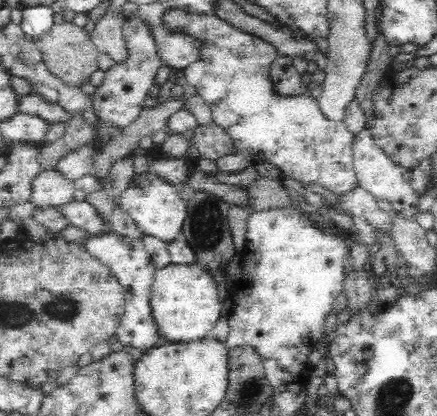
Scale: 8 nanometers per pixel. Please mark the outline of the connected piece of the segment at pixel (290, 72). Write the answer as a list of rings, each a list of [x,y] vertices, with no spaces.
[[[279,56],[270,69],[271,79],[277,94],[287,98],[300,96],[303,94],[311,95],[309,87],[301,80],[299,74],[287,56]]]

